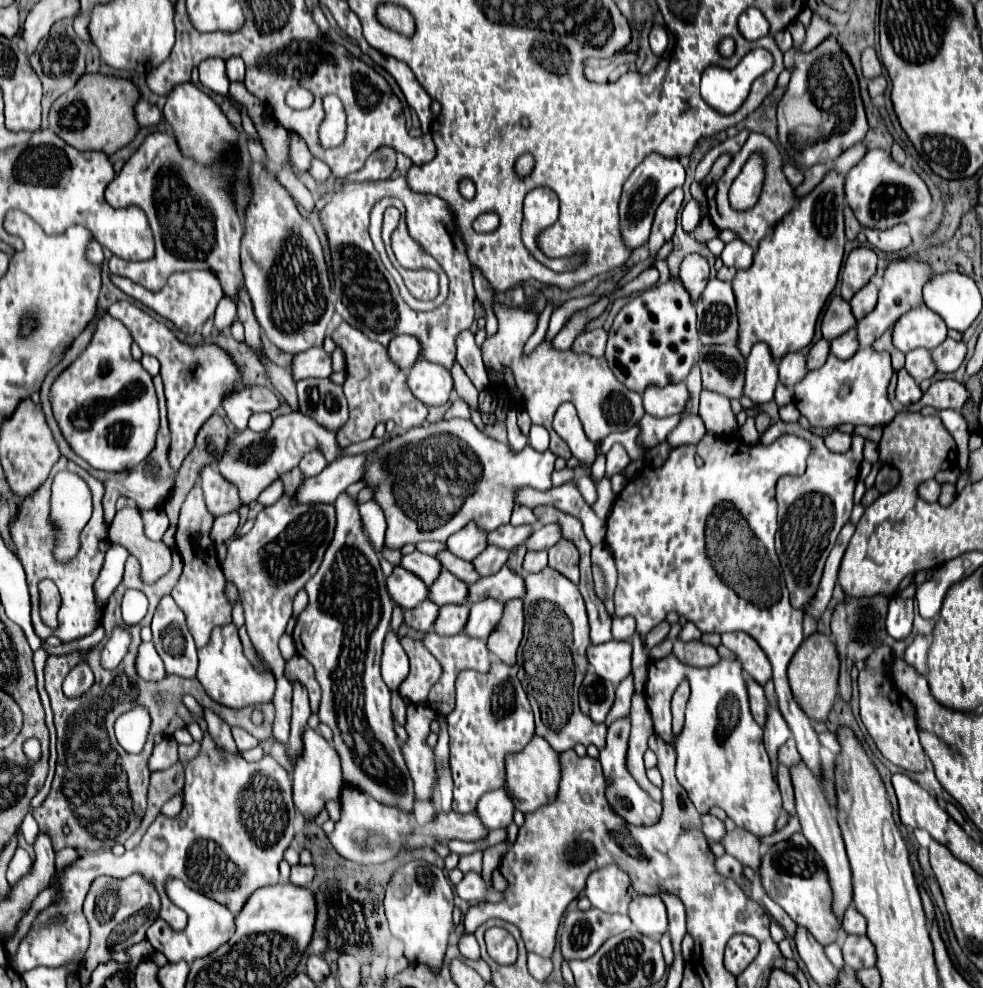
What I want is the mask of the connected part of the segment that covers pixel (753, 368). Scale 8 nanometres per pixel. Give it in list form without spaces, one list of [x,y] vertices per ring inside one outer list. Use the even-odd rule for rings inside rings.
[[[766,342],[752,346],[752,352],[746,358],[746,386],[744,396],[754,404],[766,404],[774,398],[774,388],[778,384],[778,368],[770,354]]]

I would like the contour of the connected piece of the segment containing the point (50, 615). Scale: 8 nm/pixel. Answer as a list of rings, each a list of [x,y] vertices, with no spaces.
[[[52,580],[40,582],[40,616],[46,626],[56,628],[56,612],[60,608],[60,594]]]

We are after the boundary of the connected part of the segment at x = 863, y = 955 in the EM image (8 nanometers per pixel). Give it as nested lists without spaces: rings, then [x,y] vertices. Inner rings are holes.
[[[846,936],[842,944],[842,954],[846,966],[854,970],[872,968],[876,964],[876,952],[872,948],[872,942],[866,936]]]

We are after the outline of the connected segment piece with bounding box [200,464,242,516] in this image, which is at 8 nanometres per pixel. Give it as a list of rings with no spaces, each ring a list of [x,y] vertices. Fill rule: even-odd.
[[[210,464],[200,470],[200,486],[204,490],[208,510],[214,516],[238,510],[242,506],[236,488],[232,488],[232,484],[226,484],[226,480],[220,476],[220,472],[216,472],[216,468]]]

